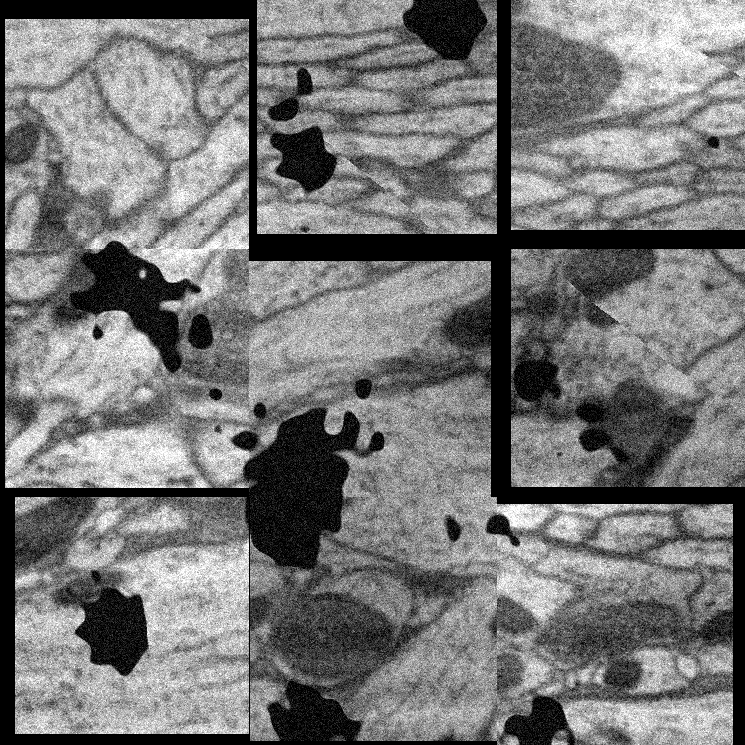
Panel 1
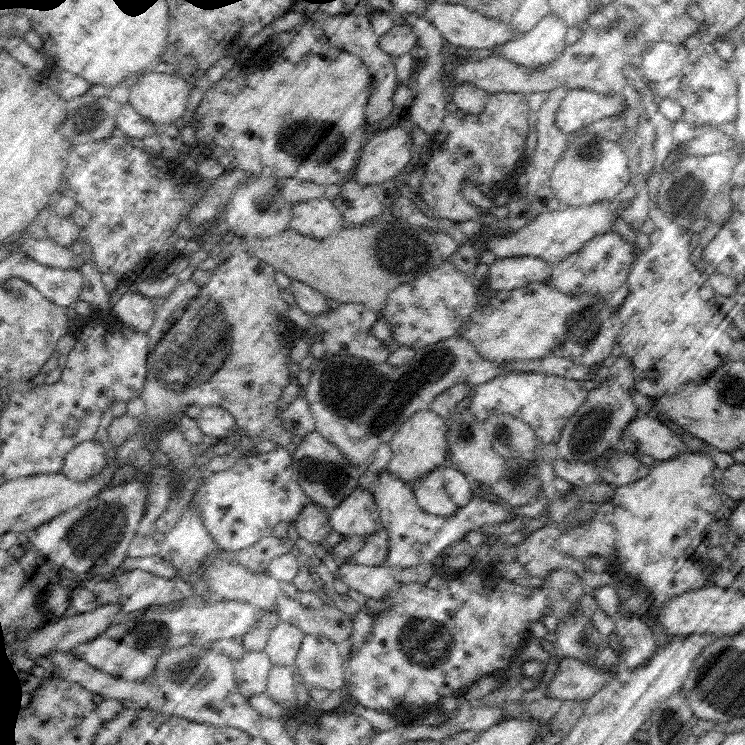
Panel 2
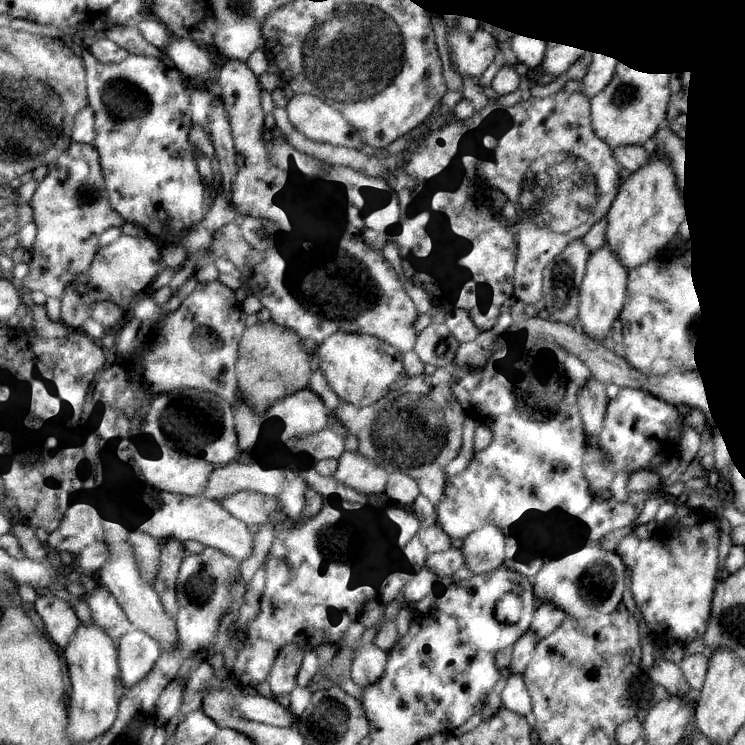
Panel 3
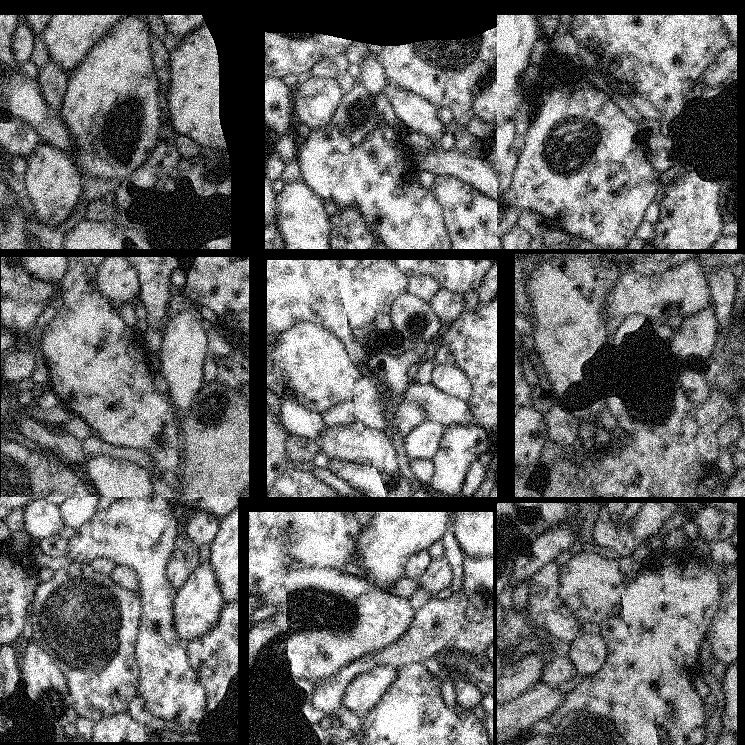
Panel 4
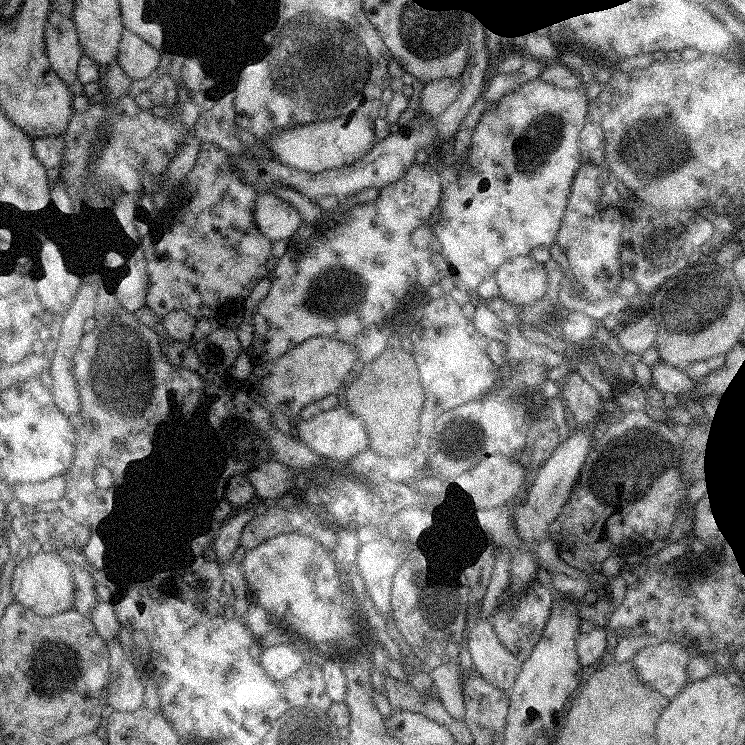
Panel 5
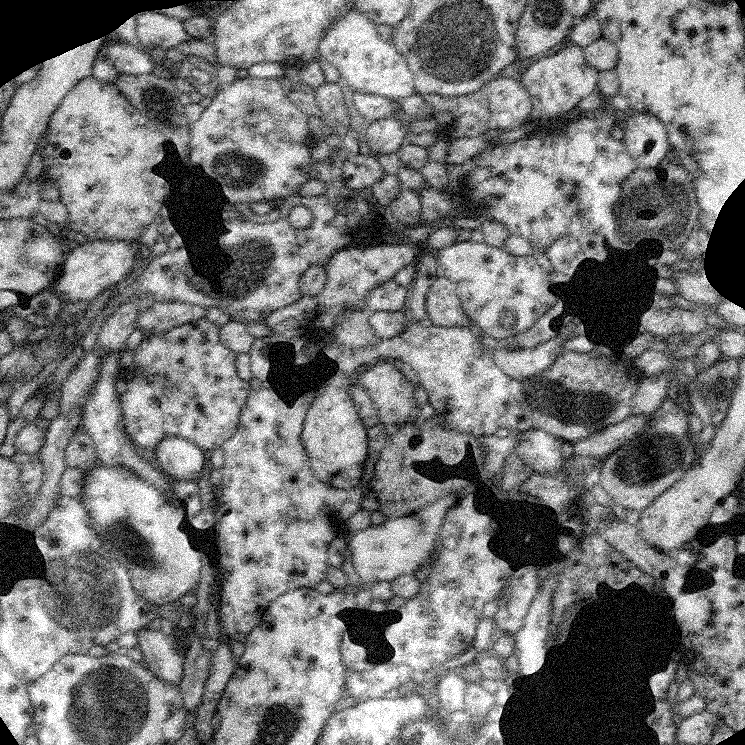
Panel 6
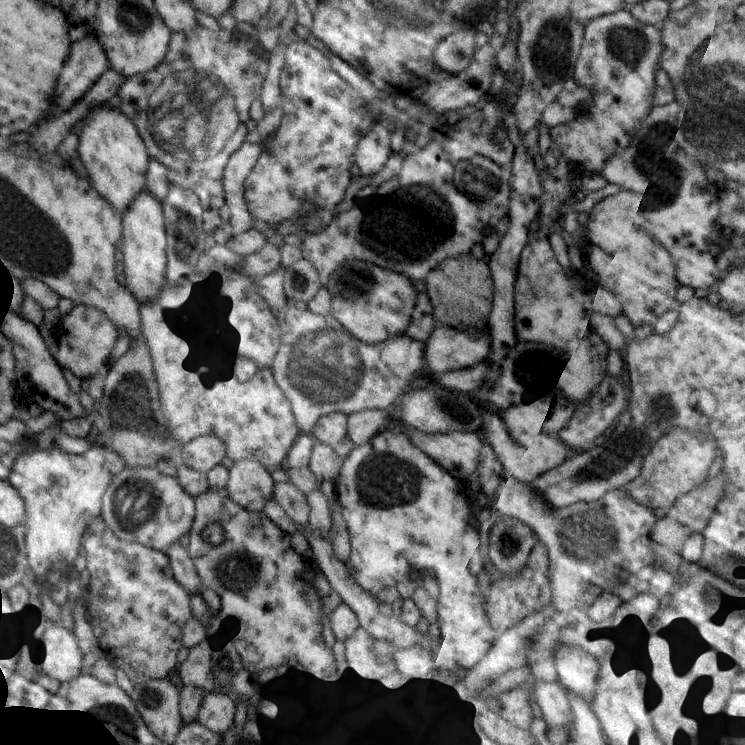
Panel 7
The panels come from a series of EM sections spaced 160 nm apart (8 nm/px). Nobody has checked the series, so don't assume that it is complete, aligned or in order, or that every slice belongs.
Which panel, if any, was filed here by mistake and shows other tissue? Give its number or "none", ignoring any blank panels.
1

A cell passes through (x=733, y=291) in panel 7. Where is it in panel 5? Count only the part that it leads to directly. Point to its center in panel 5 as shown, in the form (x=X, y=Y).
(x=637, y=337)

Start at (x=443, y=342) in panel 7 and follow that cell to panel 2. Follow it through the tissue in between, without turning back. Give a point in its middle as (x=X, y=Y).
(x=419, y=447)

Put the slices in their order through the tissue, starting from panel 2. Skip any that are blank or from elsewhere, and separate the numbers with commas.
2, 4, 6, 5, 3, 7

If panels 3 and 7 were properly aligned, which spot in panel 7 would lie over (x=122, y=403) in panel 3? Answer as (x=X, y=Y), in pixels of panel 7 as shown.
(x=598, y=387)

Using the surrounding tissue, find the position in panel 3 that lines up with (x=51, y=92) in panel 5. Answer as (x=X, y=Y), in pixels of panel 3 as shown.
(x=618, y=92)

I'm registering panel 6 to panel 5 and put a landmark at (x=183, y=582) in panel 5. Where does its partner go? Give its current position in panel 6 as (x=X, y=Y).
(x=451, y=201)

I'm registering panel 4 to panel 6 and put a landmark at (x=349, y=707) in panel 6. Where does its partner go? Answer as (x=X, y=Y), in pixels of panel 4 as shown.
(x=328, y=243)

